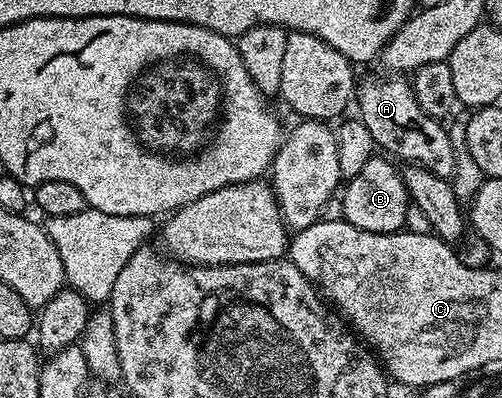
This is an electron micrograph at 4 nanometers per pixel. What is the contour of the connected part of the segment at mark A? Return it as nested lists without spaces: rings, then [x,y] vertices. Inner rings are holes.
[[[385,77],[389,78],[369,78],[355,90],[355,110],[357,106],[356,113],[361,122],[367,124],[374,147],[381,149],[382,146],[386,155],[394,159],[402,158],[402,163],[422,166],[435,172],[435,176],[452,179],[455,156],[448,129],[438,119],[423,112],[413,94],[412,85],[406,79],[405,82],[401,79],[404,77]]]

